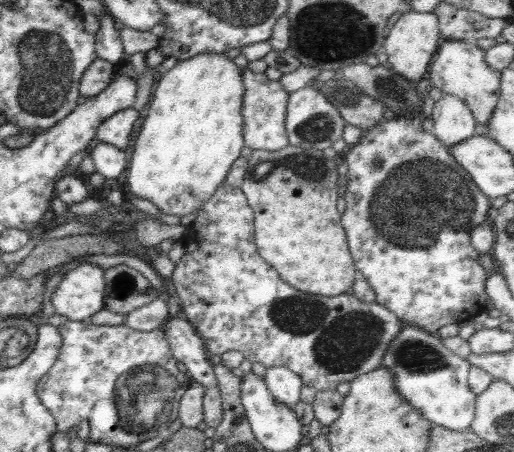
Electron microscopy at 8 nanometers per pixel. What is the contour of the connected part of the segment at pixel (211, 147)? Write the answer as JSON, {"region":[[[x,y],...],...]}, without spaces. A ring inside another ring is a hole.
{"region":[[[202,53],[176,65],[158,78],[156,92],[150,102],[148,116],[136,138],[128,168],[130,191],[153,202],[164,214],[186,216],[197,211],[212,197],[218,186],[225,183],[230,167],[241,158],[244,102],[243,68],[224,53]]]}

